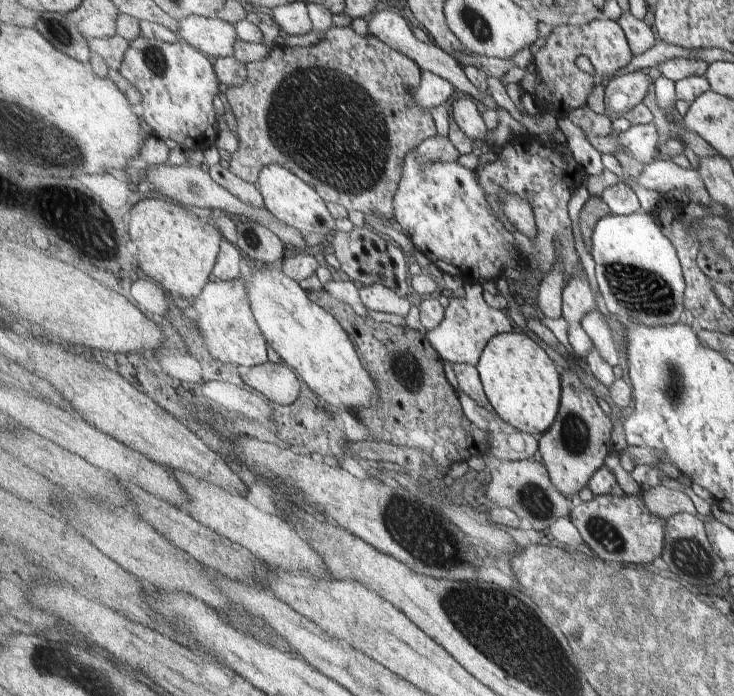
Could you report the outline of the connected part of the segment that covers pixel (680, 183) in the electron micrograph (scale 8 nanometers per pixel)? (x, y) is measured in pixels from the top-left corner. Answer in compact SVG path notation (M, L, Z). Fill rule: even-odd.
M656 158L645 166L638 177L625 174L623 182L629 187L640 185L645 189L658 191L659 194L677 193L686 200L699 202L705 206L713 204L712 197L709 195L698 170L686 170L670 160L662 161Z

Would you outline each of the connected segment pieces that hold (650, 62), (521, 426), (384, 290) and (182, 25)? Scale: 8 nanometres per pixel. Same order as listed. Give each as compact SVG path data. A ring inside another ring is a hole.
M659 39L659 42L651 47L650 50L647 50L641 55L635 55L633 61L617 75L625 75L638 69L659 67L662 63L679 58L702 60L699 56L692 54L691 51L681 46L673 45Z
M509 332L495 336L476 368L496 414L523 434L527 432L537 437L546 433L557 420L562 400L562 374L551 356L527 335Z
M381 282L369 286L360 285L359 298L363 300L363 305L371 310L403 317L409 314L410 303L407 297L401 298L395 290Z
M189 16L185 20L180 20L178 26L179 38L189 42L189 44L198 48L202 53L216 58L233 57L236 51L236 44L241 40L235 23L230 23L227 20L221 20L221 18L217 17Z

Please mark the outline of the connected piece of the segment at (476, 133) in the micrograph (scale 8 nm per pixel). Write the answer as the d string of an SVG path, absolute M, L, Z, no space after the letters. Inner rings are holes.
M461 94L449 106L456 124L471 141L487 141L487 126L481 118L482 107L478 102Z

